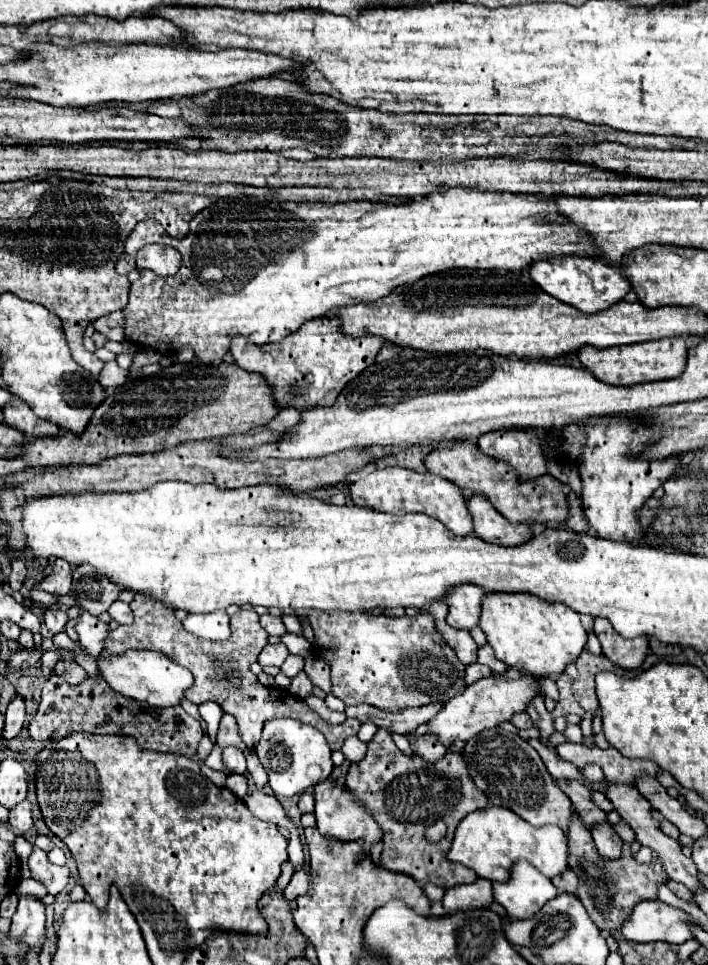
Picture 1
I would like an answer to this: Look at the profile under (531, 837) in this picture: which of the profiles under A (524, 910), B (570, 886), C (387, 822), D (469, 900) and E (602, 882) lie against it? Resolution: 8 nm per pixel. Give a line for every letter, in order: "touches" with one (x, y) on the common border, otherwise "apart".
A: touches (529, 864)
B: touches (560, 874)
C: touches (452, 840)
D: touches (485, 878)
E: touches (568, 849)

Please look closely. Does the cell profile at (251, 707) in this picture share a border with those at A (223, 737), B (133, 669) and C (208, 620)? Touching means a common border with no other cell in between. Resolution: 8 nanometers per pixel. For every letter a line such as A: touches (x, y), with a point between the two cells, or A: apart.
A: touches (237, 727)
B: touches (167, 658)
C: touches (206, 638)

